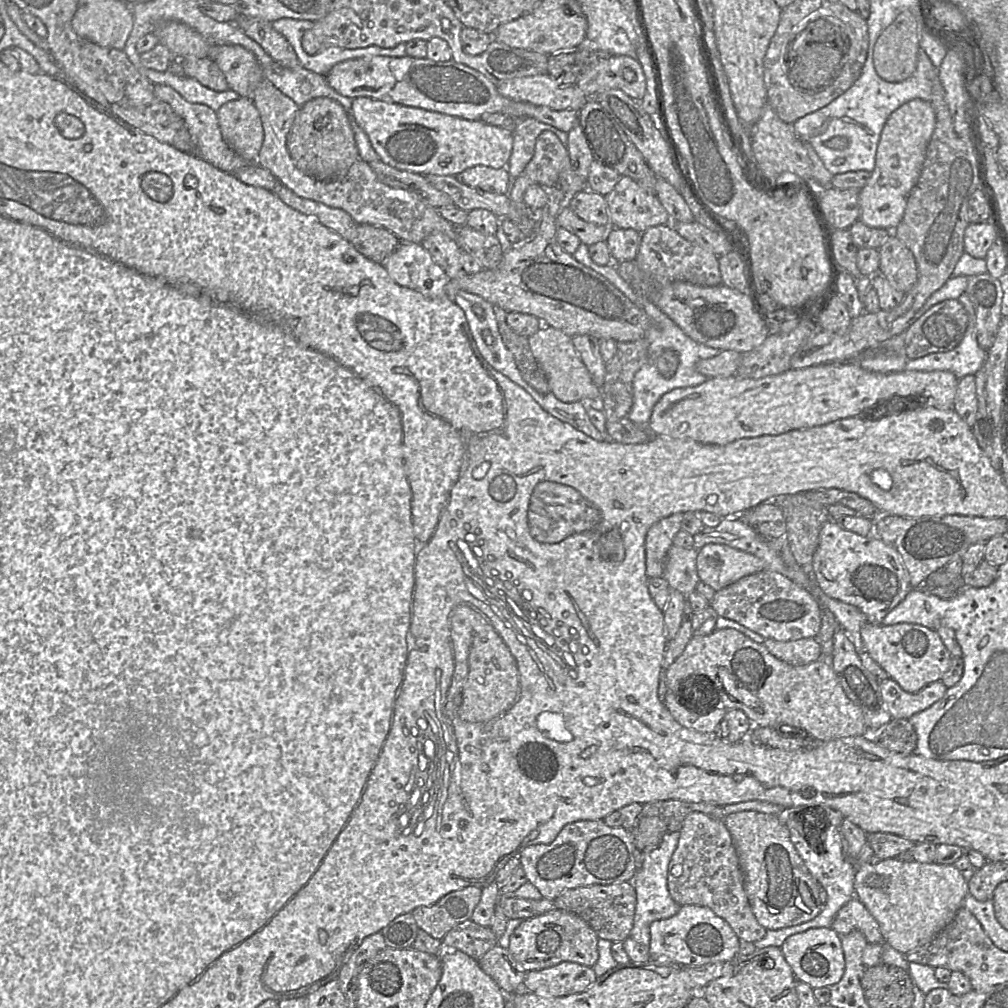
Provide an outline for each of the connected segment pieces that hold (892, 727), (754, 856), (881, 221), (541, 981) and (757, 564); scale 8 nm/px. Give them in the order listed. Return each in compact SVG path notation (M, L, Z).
M891 719L875 731L867 730L866 735L876 744L899 754L911 754L917 744L917 734L908 719Z
M735 812L724 818L724 824L739 859L748 901L761 926L766 930L796 926L814 919L822 911L821 886L805 866L790 840L789 829L777 815Z
M921 99L903 104L889 116L880 136L875 168L866 185L859 191L859 220L864 224L889 231L899 225L908 197L920 177L935 123L933 107Z
M561 962L550 968L526 972L523 990L549 997L567 997L585 991L596 979L592 967Z
M712 543L698 549L696 566L700 581L715 591L766 569L766 563L755 555Z

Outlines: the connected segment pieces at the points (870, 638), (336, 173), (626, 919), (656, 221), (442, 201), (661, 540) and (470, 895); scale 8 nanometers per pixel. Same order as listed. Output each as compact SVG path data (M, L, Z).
M865 622L861 637L864 650L905 692L916 693L941 680L950 668L952 656L937 631L922 625L899 623L885 626Z
M327 97L314 98L299 107L287 134L286 145L295 165L322 181L344 177L359 159L354 132L345 109Z
M632 882L610 885L582 886L566 890L553 900L556 909L582 918L600 939L623 942L630 936L634 924L636 892Z
M622 176L604 198L612 228L643 233L650 227L670 223L670 216L656 193L646 190L628 176Z
M381 160L368 164L380 182L392 188L407 190L436 210L454 206L450 196L436 189L422 174L398 170Z
M683 513L667 516L653 524L645 538L646 574L660 577L664 572L667 553L673 545L673 538L681 528Z
M468 886L444 895L432 906L419 906L411 913L420 929L442 940L453 927L471 918L481 893L481 888Z

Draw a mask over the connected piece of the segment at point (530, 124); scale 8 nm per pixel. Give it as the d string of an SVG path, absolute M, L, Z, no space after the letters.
M520 118L513 131L513 148L506 169L512 180L518 178L534 155L537 137L543 131L553 132L567 145L568 133L534 118Z

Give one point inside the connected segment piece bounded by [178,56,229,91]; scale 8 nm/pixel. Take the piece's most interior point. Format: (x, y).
(205, 70)

